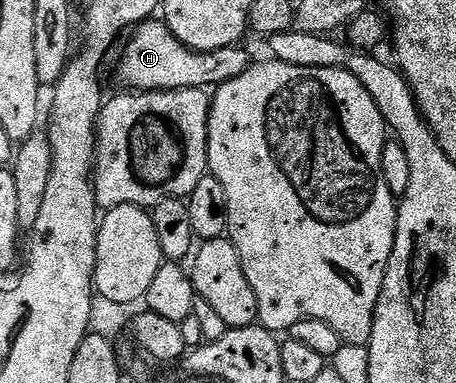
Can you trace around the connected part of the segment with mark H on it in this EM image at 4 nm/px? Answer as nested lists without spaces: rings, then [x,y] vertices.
[[[150,18],[136,25],[124,44],[121,61],[117,64],[117,80],[122,89],[135,92],[166,92],[184,88],[216,90],[220,84],[231,82],[231,78],[239,78],[239,74],[246,72],[251,63],[248,50],[241,44],[223,46],[223,50],[210,52],[196,52],[188,48],[175,38],[175,34],[171,34],[161,18]]]

